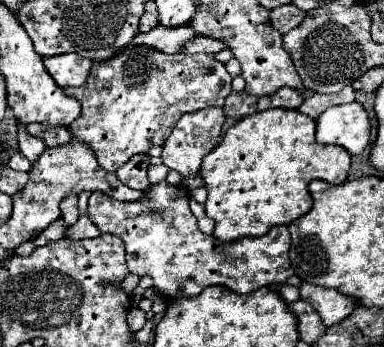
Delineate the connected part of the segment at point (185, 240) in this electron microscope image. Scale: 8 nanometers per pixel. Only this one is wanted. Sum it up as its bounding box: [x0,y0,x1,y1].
[88,181,294,297]

